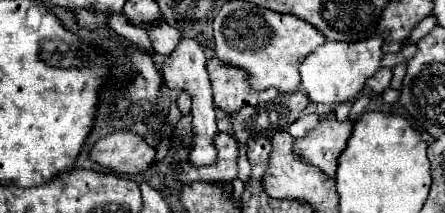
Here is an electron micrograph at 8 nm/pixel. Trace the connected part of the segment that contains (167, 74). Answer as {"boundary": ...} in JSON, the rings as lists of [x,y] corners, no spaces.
{"boundary":[[[182,38],[180,44],[172,54],[166,56],[162,64],[162,80],[168,84],[168,88],[182,88],[192,98],[192,126],[194,126],[194,138],[192,138],[192,152],[190,162],[196,166],[208,166],[216,162],[216,150],[214,150],[214,136],[218,132],[216,128],[216,114],[212,104],[212,88],[206,74],[206,54],[204,48],[194,38]]]}

